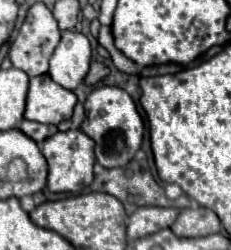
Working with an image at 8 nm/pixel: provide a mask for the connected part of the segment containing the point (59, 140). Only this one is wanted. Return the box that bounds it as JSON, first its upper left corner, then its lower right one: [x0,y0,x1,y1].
[40,130,94,192]

